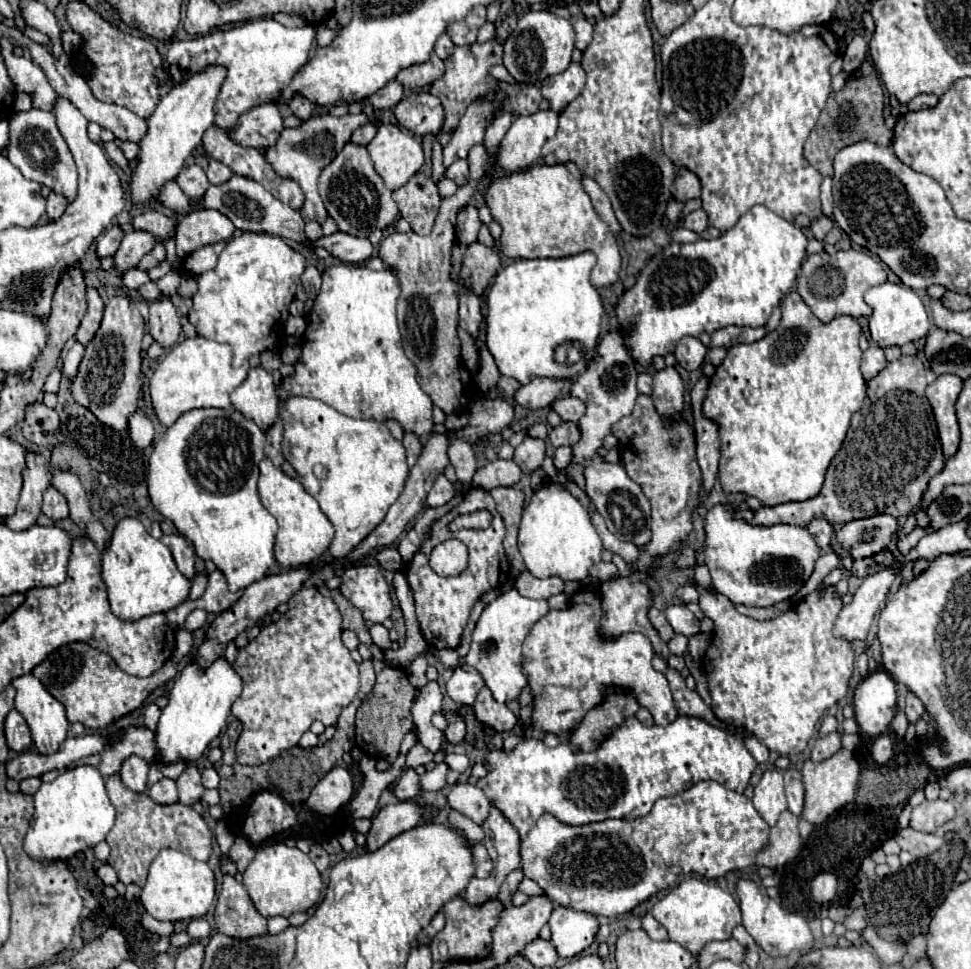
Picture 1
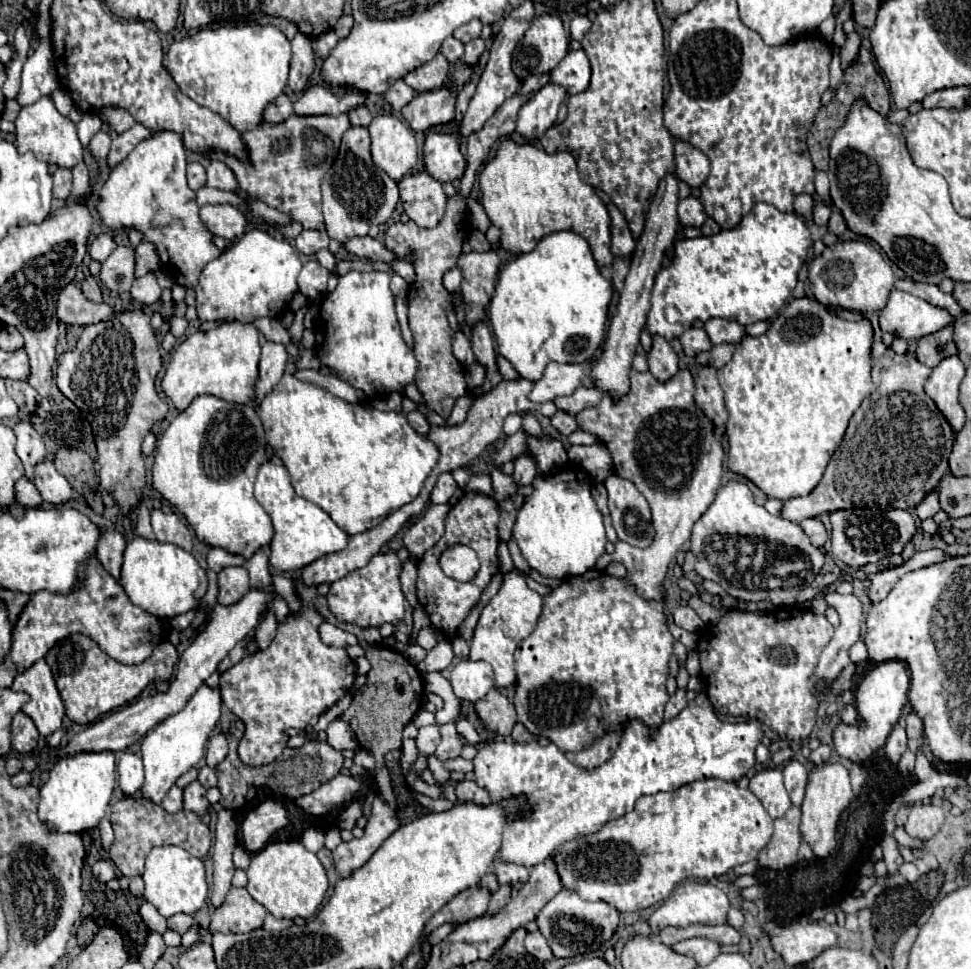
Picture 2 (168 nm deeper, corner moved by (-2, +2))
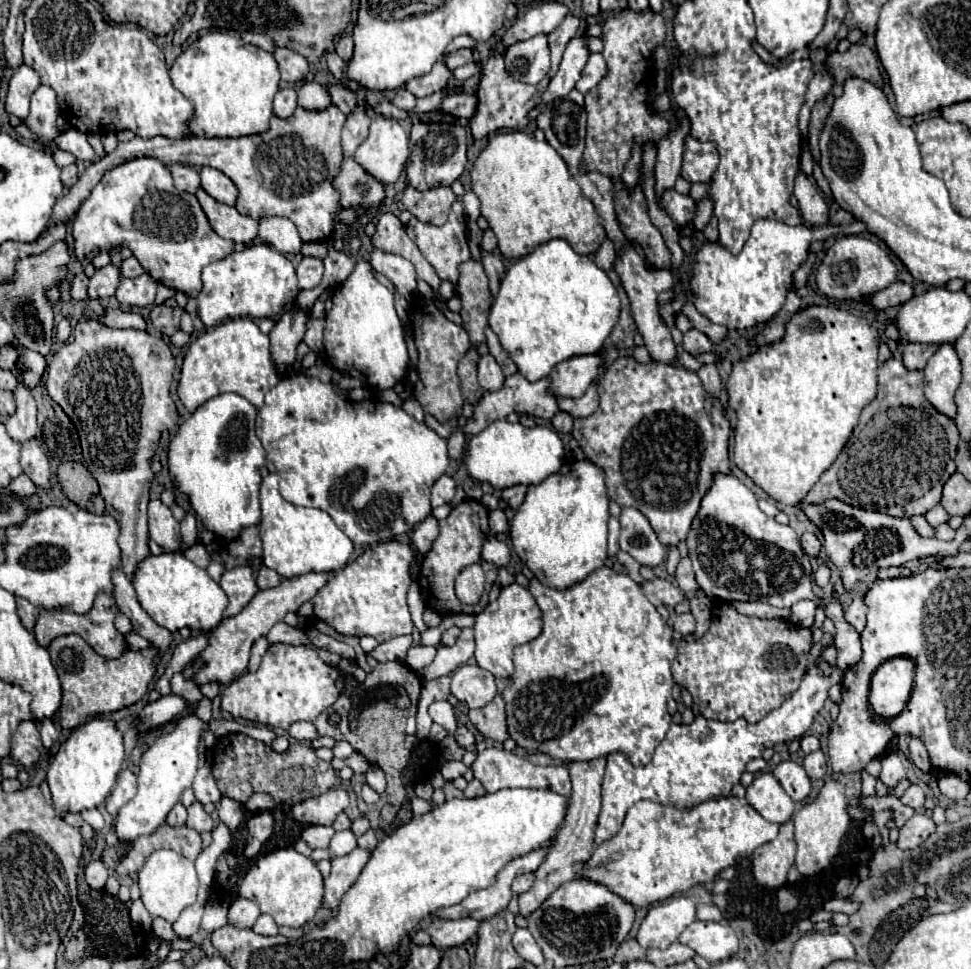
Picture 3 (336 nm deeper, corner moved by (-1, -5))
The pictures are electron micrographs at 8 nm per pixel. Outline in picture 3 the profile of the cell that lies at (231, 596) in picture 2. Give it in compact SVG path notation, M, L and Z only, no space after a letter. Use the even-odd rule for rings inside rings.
M239 566L239 568L227 570L221 576L219 586L225 590L228 598L227 608L223 612L224 618L238 614L259 590L249 566Z

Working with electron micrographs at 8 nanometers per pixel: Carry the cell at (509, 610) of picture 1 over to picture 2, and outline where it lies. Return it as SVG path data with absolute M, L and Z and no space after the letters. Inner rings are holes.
M516 571L506 573L500 591L488 601L488 605L480 613L468 655L472 661L486 661L492 665L494 681L498 687L508 687L516 681L514 657L512 657L514 649L524 637L528 637L536 629L540 613L542 613L542 597L526 585L520 573Z

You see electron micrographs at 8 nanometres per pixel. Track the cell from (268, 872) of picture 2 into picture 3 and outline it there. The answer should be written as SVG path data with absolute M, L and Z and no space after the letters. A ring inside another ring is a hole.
M293 848L278 849L277 852L261 856L251 866L251 870L239 882L239 896L257 902L261 912L269 914L277 926L301 928L311 922L315 912L321 908L323 876L311 858L299 854Z

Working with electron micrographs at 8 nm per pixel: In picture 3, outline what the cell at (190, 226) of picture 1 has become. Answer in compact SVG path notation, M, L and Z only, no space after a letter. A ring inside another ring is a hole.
M199 188L195 196L209 218L211 228L221 238L249 244L257 236L257 220L253 220L251 216L243 216L237 212L237 208L213 200L203 188Z

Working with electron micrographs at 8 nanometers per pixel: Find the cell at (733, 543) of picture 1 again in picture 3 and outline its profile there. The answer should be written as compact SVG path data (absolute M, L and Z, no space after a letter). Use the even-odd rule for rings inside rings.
M717 474L713 478L713 486L705 494L701 502L701 510L695 516L689 536L687 536L689 560L693 562L695 578L699 588L715 602L731 602L731 600L745 600L745 602L767 602L777 608L791 608L799 600L815 600L811 590L813 586L813 566L809 556L803 552L799 536L791 526L783 526L775 522L775 518L765 516L755 500L755 494L735 476L731 474ZM721 534L733 534L733 540L739 544L735 552L721 552Z

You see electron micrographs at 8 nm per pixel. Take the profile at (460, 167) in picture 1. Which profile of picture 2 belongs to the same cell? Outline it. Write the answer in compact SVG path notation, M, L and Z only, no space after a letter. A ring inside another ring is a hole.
M428 133L422 149L424 167L436 181L454 181L464 175L466 161L456 135Z

